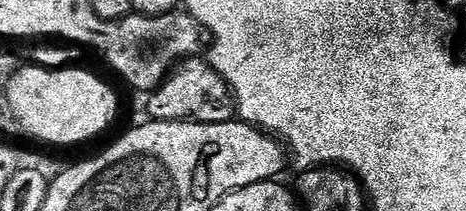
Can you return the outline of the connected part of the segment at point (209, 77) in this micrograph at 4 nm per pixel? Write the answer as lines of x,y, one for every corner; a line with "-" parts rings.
201,55
182,61
145,100
147,117
160,122
191,120
197,124
223,124
236,116
234,91
225,78
210,65
209,59

